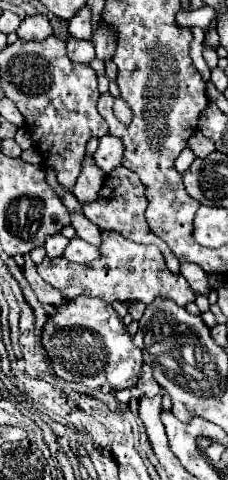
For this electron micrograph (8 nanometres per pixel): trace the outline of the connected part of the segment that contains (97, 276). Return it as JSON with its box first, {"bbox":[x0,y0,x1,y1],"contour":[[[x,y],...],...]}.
{"bbox":[38,231,196,307],"contour":[[[102,231],[102,243],[100,243],[100,257],[94,259],[92,263],[78,265],[68,261],[66,257],[56,257],[50,259],[46,257],[38,265],[40,277],[56,287],[66,299],[74,299],[80,295],[86,297],[100,297],[106,303],[120,301],[120,303],[132,303],[132,301],[142,301],[150,305],[156,297],[162,299],[172,299],[176,305],[184,307],[186,303],[192,303],[196,299],[194,291],[186,283],[182,275],[172,275],[166,269],[166,263],[162,259],[162,253],[154,245],[138,245],[114,231]]]}

